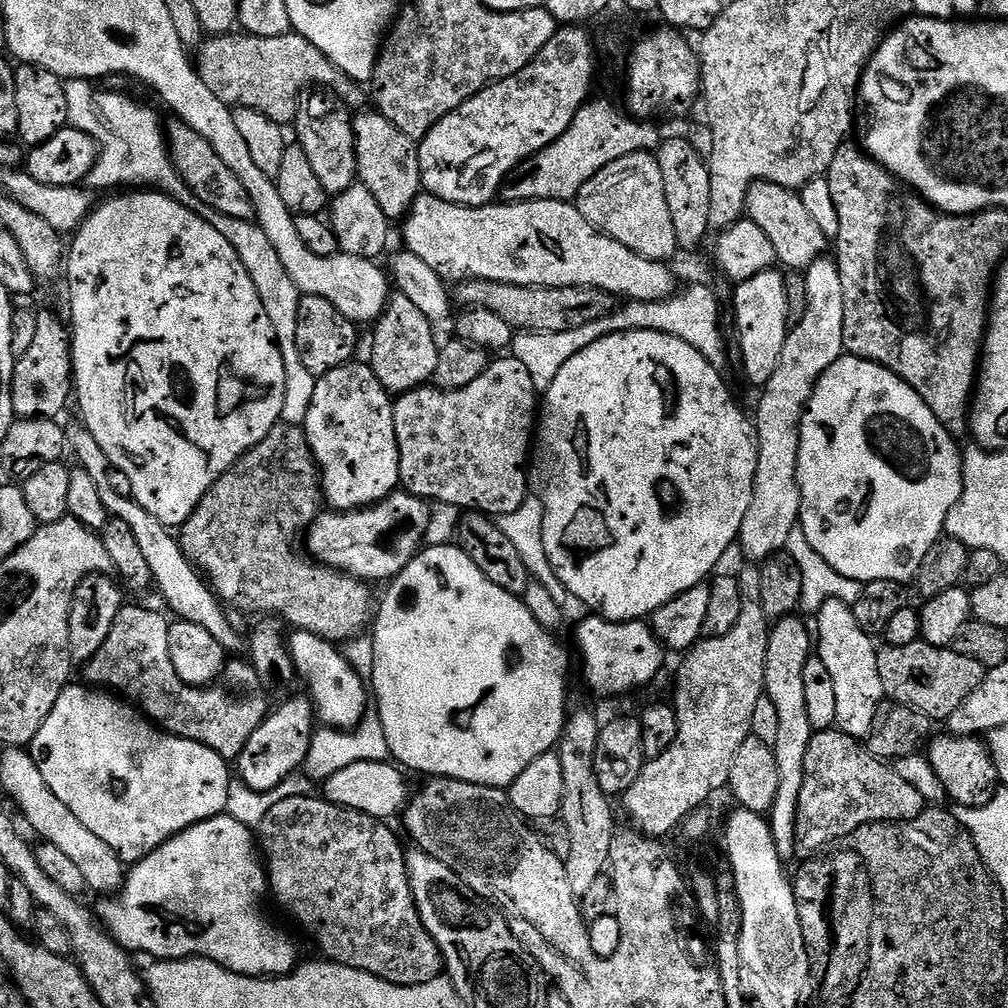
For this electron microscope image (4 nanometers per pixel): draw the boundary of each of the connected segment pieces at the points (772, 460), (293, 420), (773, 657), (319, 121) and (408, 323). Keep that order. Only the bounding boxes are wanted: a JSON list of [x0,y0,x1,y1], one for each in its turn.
[[738,259,845,562],[66,80,318,425],[764,615,814,861],[294,90,357,196],[370,295,440,397]]

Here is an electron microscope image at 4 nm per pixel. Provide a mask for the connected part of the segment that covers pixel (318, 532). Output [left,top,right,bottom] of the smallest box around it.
[306,490,430,582]

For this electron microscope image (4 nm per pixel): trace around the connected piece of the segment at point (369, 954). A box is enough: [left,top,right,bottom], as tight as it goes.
[258,795,444,988]

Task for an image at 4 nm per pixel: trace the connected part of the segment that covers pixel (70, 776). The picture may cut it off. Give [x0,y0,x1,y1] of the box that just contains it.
[30,686,234,866]

